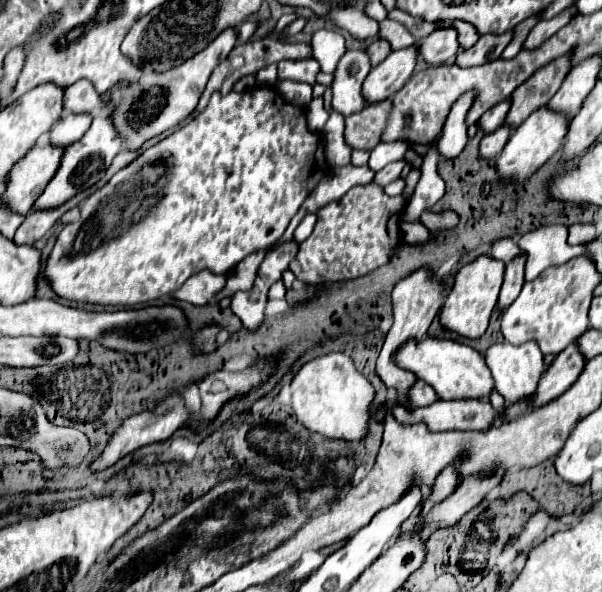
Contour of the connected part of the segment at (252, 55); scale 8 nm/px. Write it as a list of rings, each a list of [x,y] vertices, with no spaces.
[[[264,37],[264,39],[256,39],[256,41],[248,41],[244,45],[238,45],[234,47],[234,51],[212,71],[210,79],[208,79],[208,85],[200,97],[200,103],[196,105],[196,113],[202,111],[210,99],[210,95],[214,91],[220,91],[222,95],[230,93],[232,91],[232,85],[242,79],[244,75],[250,75],[250,73],[256,73],[258,69],[270,65],[270,63],[280,63],[282,59],[292,59],[292,61],[302,61],[302,59],[310,59],[312,57],[312,47],[310,43],[282,43],[278,39],[272,39],[272,37]]]

